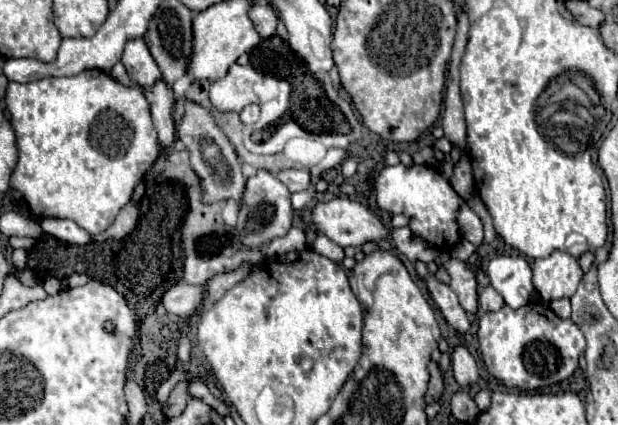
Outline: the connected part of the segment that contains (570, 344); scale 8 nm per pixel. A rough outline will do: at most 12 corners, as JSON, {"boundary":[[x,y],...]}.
{"boundary":[[538,306],[480,318],[488,372],[538,390],[578,368],[586,340]]}

